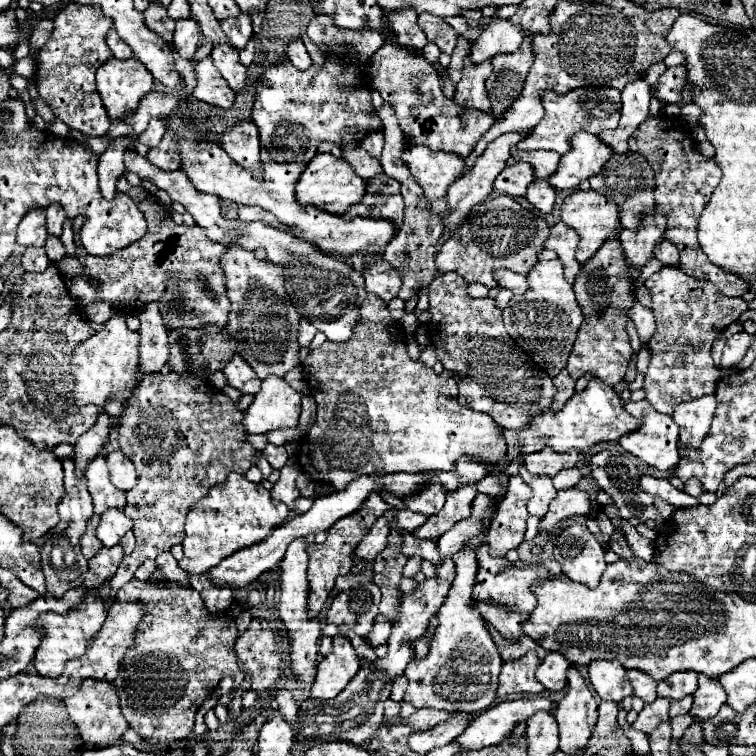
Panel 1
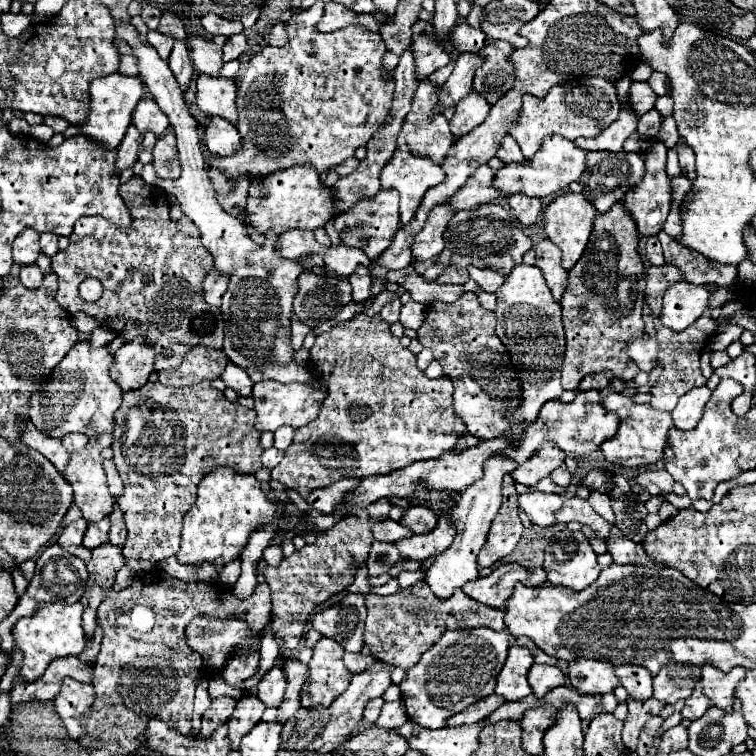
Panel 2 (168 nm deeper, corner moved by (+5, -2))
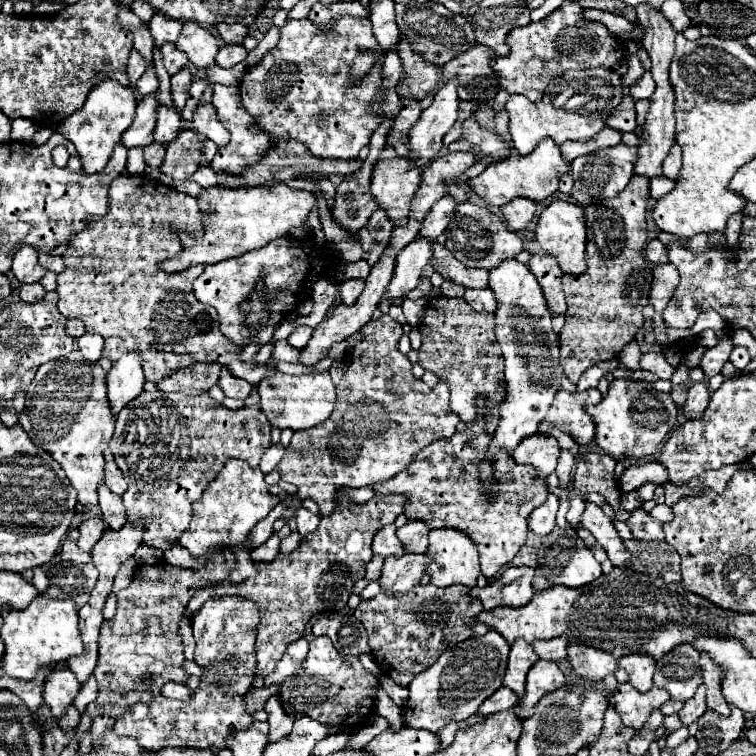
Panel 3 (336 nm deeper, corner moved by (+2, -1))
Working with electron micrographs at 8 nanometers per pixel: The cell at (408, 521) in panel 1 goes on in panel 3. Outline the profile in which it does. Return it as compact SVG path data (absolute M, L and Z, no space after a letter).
M384 525L382 529L378 529L378 533L374 535L374 543L372 543L372 551L374 555L382 555L382 557L390 557L390 555L404 555L406 551L402 549L398 535L396 535L396 525Z

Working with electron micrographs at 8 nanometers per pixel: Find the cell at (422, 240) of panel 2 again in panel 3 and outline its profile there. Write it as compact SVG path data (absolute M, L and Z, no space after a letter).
M416 237L410 245L406 245L406 249L402 249L396 257L394 279L386 289L386 297L396 299L412 291L418 285L420 273L430 263L430 259L432 259L432 243L426 241L426 237Z

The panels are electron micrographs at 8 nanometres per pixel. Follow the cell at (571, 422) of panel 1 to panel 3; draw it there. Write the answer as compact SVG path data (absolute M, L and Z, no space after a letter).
M590 389L584 393L566 393L560 391L542 425L538 427L540 433L546 433L548 429L560 429L568 433L578 445L590 445L594 441L594 421L590 421L590 415L586 413L588 403L598 403L602 399L598 389Z

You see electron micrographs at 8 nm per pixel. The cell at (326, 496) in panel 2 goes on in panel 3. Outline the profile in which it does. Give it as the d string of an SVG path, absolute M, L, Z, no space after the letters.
M478 397L478 419L474 423L460 423L454 437L446 439L446 441L434 441L432 445L428 445L426 449L422 449L416 455L416 461L404 469L402 473L394 475L390 481L378 481L372 485L376 495L404 495L406 497L406 505L404 505L404 515L408 519L422 519L426 521L428 529L442 529L442 527L454 527L468 533L474 543L478 545L480 551L480 567L482 567L482 575L492 579L500 573L500 569L510 563L514 559L514 555L518 553L518 549L524 545L526 541L526 533L528 533L528 515L534 507L538 507L542 501L546 501L548 497L548 489L544 479L534 479L536 471L532 465L518 465L512 461L512 457L508 457L504 451L500 455L494 457L494 477L500 477L494 481L492 485L492 493L486 499L486 495L478 493L474 489L474 477L478 473L478 463L488 455L488 445L492 441L492 435L498 427L498 407L488 409L486 401L482 397Z

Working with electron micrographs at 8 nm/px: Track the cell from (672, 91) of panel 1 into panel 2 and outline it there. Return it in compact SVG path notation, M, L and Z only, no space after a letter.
M633 82L627 96L629 96L627 102L637 116L643 116L645 112L649 112L657 100L657 94L651 90L647 82Z

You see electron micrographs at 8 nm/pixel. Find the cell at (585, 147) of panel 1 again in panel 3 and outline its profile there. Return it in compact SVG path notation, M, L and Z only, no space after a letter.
M546 137L538 143L538 147L530 155L526 155L526 157L522 157L522 155L512 157L510 155L502 161L496 161L496 163L488 165L478 177L468 179L468 183L486 203L502 207L516 197L528 197L534 201L548 199L550 195L554 195L558 191L560 177L564 173L570 173L570 161L566 161L560 153L560 147Z

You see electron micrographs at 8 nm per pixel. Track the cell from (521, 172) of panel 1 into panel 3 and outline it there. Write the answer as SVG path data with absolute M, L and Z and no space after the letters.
M446 195L438 203L434 203L432 209L430 209L430 213L426 215L426 219L422 223L420 237L436 241L436 237L442 235L444 229L446 229L446 225L450 223L456 207L458 207L458 201L452 195Z

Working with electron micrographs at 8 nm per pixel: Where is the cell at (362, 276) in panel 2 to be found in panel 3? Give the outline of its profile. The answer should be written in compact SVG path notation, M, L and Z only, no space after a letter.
M346 279L340 283L340 295L342 295L342 303L344 305L354 305L354 301L360 297L364 289L364 281L362 279Z

